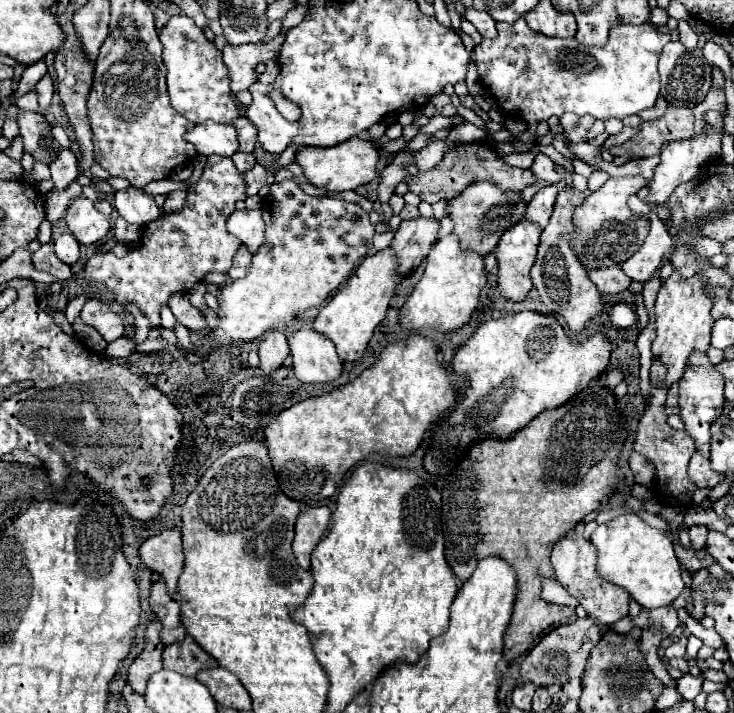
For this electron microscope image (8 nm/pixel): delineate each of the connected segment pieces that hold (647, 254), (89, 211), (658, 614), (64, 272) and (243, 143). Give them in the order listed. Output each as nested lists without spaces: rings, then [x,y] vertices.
[[[648,203],[648,206],[650,207],[648,216],[650,216],[650,222],[652,222],[650,234],[646,236],[642,248],[622,264],[624,274],[628,278],[640,280],[640,282],[650,280],[656,274],[656,270],[660,268],[664,256],[672,250],[672,236],[668,234],[666,226],[658,218],[656,205]]]
[[[84,196],[70,202],[64,220],[80,244],[100,242],[110,230],[108,216],[98,212],[94,202]]]
[[[662,606],[662,608],[650,610],[650,624],[642,630],[642,640],[640,640],[642,652],[646,656],[650,670],[664,686],[672,686],[674,678],[670,678],[670,674],[668,674],[666,666],[662,664],[662,660],[658,658],[656,650],[658,650],[660,642],[676,630],[676,626],[678,626],[676,610],[670,606]]]
[[[42,244],[40,250],[36,250],[32,254],[32,264],[36,266],[36,270],[44,270],[48,274],[52,274],[54,278],[58,280],[68,280],[72,278],[72,270],[68,264],[64,264],[62,260],[58,260],[54,256],[54,250],[52,250],[52,244]]]
[[[240,116],[232,122],[238,130],[238,142],[240,142],[240,152],[246,152],[250,154],[256,146],[256,126],[246,118],[246,116]]]

